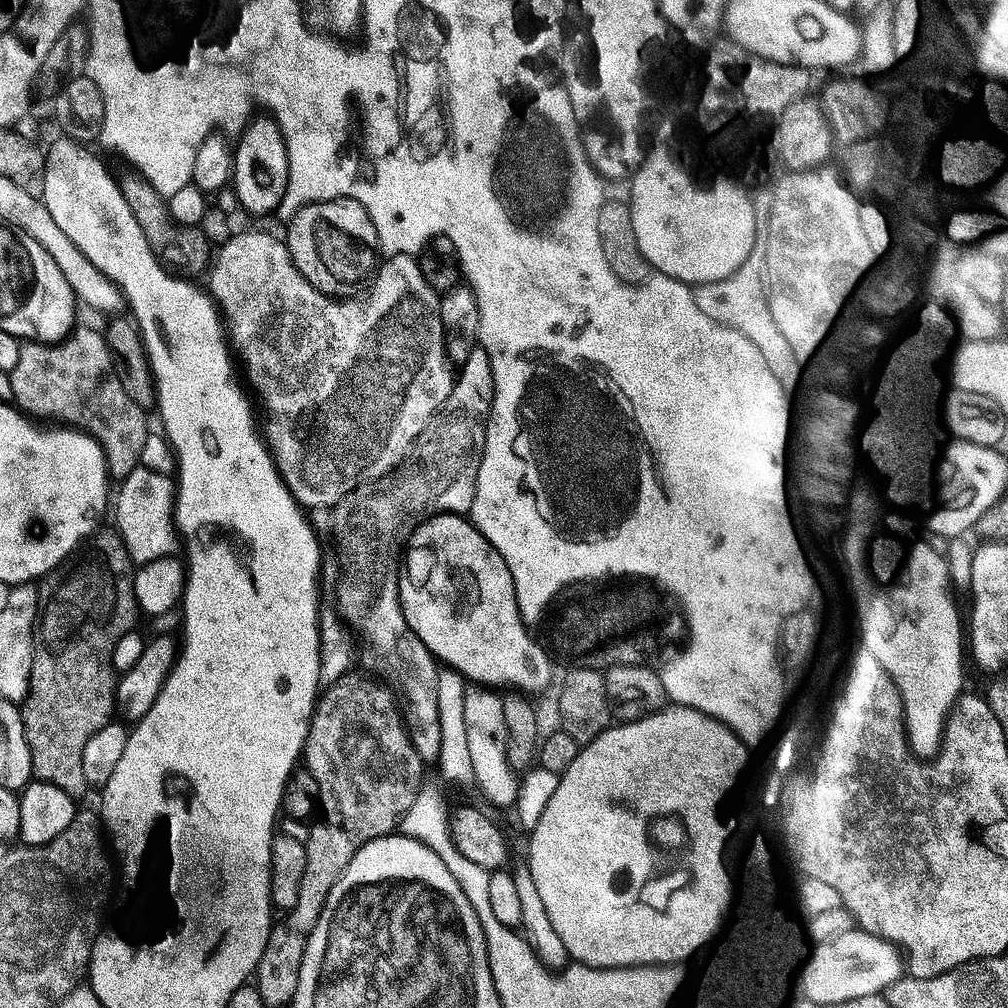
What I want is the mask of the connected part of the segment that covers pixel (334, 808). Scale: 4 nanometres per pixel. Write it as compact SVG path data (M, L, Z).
M346 675L331 685L328 693L323 693L304 746L303 763L308 763L306 770L318 784L324 784L324 792L328 792L328 812L332 812L332 824L328 824L328 828L320 828L320 832L314 832L316 836L309 831L306 836L312 841L312 860L316 860L316 864L346 864L344 860L350 863L348 856L356 857L352 848L356 848L356 844L364 848L370 842L368 836L377 840L393 835L403 825L404 816L410 814L426 784L426 765L411 744L408 725L402 712L400 716L396 709L393 693L383 683L360 676Z

